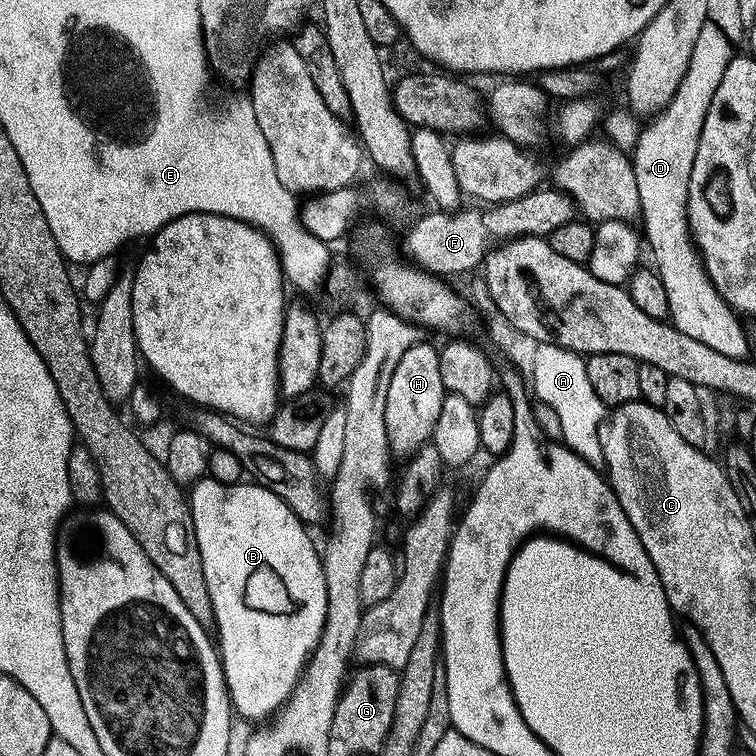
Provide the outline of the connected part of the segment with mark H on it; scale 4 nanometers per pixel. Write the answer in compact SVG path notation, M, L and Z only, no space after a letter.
M407 358L399 362L392 373L390 386L386 390L386 434L388 447L398 457L411 457L423 444L432 439L435 422L446 393L442 382L439 359L413 360Z

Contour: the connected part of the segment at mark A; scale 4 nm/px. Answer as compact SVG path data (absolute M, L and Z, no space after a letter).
M546 343L536 356L536 381L530 384L530 388L537 401L548 403L558 412L563 443L589 464L599 465L602 460L600 429L606 416L606 406L590 382L585 357L554 343Z

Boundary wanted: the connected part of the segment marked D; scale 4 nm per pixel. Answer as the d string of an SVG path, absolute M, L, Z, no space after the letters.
M702 26L682 86L678 86L664 111L649 123L653 124L641 131L635 148L631 149L630 159L638 182L639 219L644 220L642 232L647 247L648 244L652 247L655 271L662 286L666 286L670 323L705 346L744 358L749 355L748 338L736 321L737 313L713 286L688 230L690 170L694 170L694 154L698 154L698 138L706 122L706 110L710 110L710 102L714 102L714 90L718 90L718 82L722 82L726 66L730 66L734 55L732 48L733 41L728 40L718 26Z

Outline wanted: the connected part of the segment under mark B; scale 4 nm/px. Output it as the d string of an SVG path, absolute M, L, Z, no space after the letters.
M201 478L191 485L190 505L202 569L213 604L214 632L220 635L218 655L228 699L239 719L241 716L244 720L267 721L267 716L275 717L288 703L324 632L328 591L318 544L316 548L304 521L297 518L278 494L255 482L223 484Z

